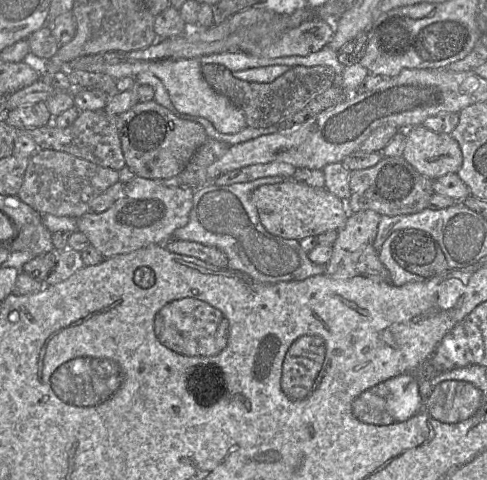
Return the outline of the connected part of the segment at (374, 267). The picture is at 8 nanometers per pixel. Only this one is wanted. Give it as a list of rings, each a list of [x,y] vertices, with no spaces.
[[[373,210],[349,213],[343,227],[337,230],[338,236],[333,244],[333,254],[326,264],[324,274],[337,279],[365,276],[391,283],[390,273],[380,261],[378,251],[373,246],[381,216]]]

